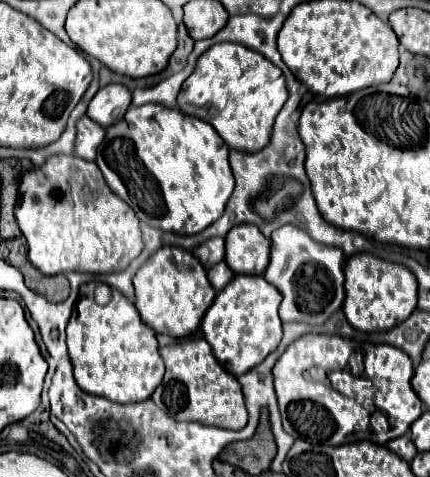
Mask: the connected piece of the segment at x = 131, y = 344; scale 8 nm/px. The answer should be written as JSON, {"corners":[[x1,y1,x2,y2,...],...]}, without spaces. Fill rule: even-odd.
{"corners":[[93,281,81,285,75,313,67,325,67,347,77,385,91,395,115,403,137,403,149,399,165,373,155,331,149,329,149,325,139,317,135,305,121,291,111,289,111,301,107,305,97,305,93,291]]}

